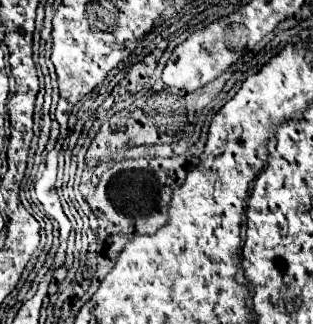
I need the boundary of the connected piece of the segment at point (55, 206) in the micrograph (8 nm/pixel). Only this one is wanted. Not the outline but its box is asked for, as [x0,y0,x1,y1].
[36,146,70,246]

